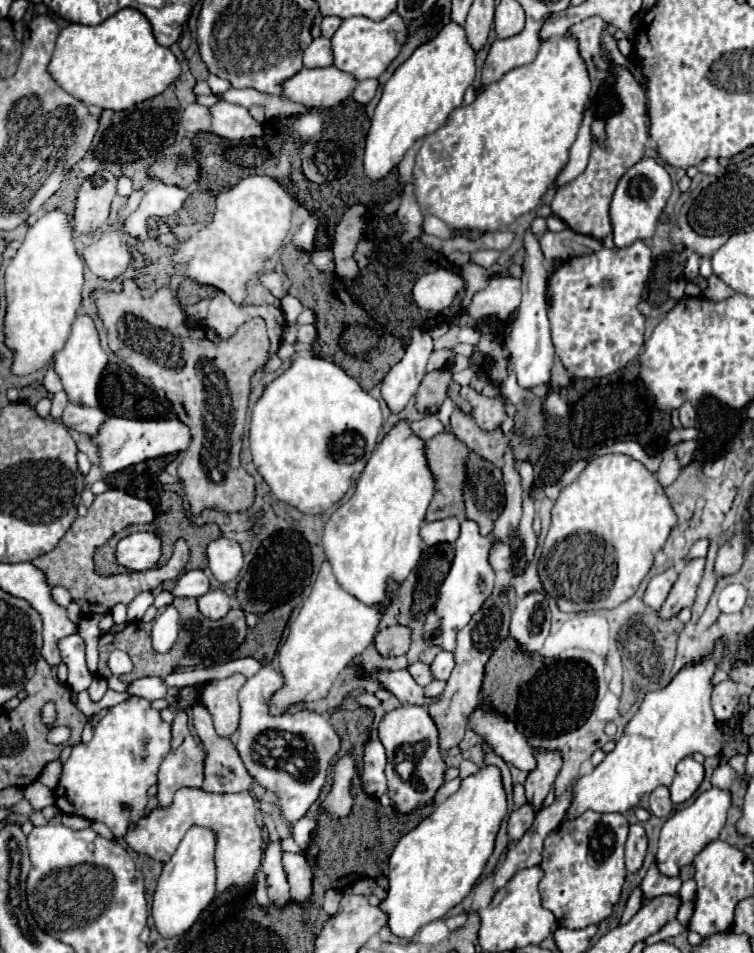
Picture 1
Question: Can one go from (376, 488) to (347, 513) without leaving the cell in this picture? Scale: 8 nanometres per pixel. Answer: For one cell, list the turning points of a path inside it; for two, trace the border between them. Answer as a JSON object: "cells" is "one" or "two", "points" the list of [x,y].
{"cells":"one","points":[[362,499]]}

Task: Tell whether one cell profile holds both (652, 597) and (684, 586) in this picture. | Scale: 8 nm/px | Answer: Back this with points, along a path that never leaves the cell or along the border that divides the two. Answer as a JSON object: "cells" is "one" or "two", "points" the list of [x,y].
{"cells":"two","points":[[659,611],[664,605],[674,582],[678,579],[679,570]]}

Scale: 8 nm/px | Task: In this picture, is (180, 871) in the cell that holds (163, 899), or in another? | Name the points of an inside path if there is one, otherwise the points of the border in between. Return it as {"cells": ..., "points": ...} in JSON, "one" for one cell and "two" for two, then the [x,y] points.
{"cells":"one","points":[[173,885]]}

